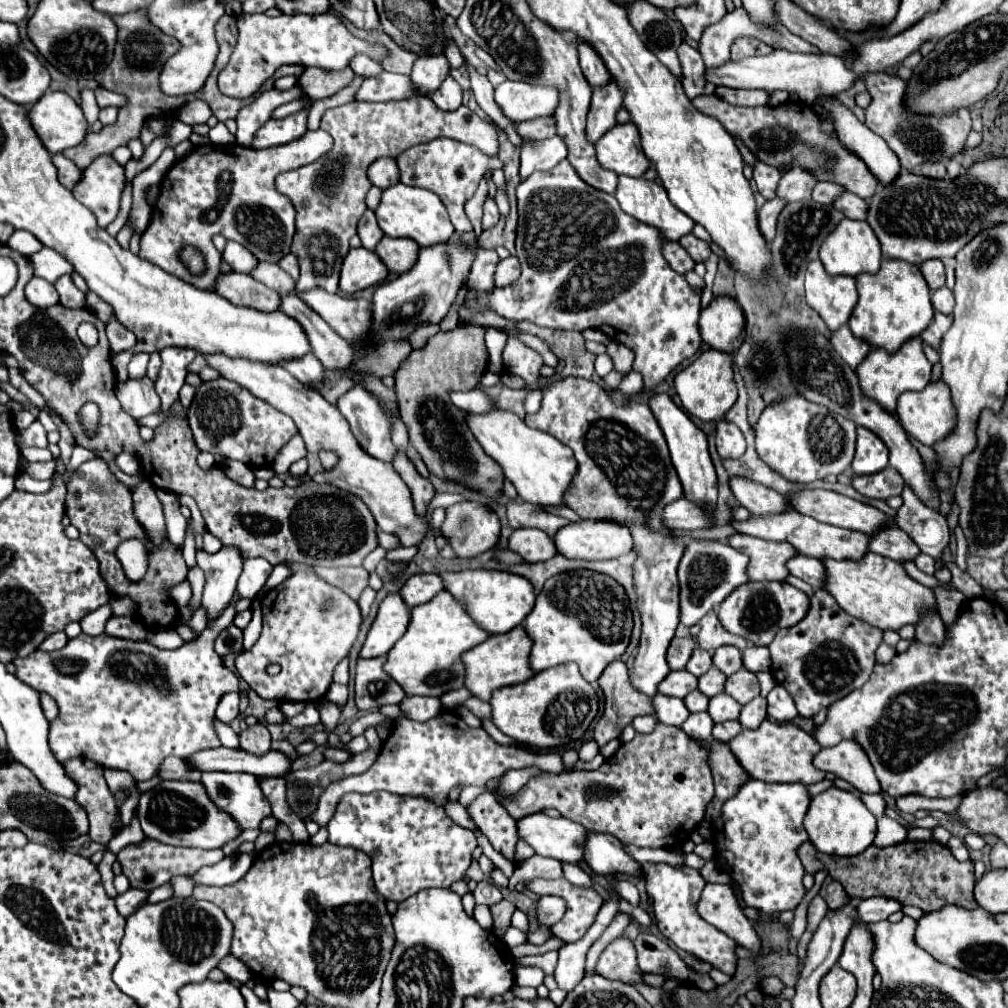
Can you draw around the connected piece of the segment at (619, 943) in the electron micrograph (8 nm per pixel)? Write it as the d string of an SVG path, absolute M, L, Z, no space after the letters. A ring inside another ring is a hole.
M616 939L612 941L600 955L596 973L606 979L616 979L622 983L640 983L642 971L636 963L636 951L632 941Z

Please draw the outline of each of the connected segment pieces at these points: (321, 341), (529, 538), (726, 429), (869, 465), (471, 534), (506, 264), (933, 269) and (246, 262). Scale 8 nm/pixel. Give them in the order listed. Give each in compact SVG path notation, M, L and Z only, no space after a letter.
M286 295L282 297L282 311L288 317L294 317L302 325L302 329L306 329L312 353L328 371L346 371L352 365L352 347L342 337L338 337L338 333L334 333L334 329L330 329L330 325L304 301L300 301L296 295Z
M516 529L510 535L510 549L528 563L548 561L558 553L554 539L542 533L542 529Z
M718 419L716 421L716 449L722 459L738 459L746 451L746 441L742 431L726 421Z
M858 427L858 443L856 443L856 455L852 461L852 469L856 475L870 475L878 473L884 467L888 467L888 449L884 441L870 433L870 429Z
M462 501L446 509L442 533L456 557L470 559L490 551L500 537L500 519L484 503Z
M508 257L498 263L494 283L496 283L496 287L506 287L506 285L514 283L518 277L520 277L520 263L516 257Z
M934 259L934 261L926 261L920 265L920 271L928 283L930 289L940 289L944 287L944 281L946 281L946 275L944 275L944 265L940 259Z
M236 241L226 243L226 249L224 249L222 257L232 267L232 271L236 271L236 273L250 273L258 263L258 259L246 247L242 247Z

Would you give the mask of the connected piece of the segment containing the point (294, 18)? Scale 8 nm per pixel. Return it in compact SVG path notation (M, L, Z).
M328 13L322 15L240 15L240 37L230 63L218 75L218 89L236 99L252 97L266 79L282 65L316 65L322 69L344 69L356 53L366 53L372 59L382 59L386 49L382 45L368 45L354 37L344 23Z

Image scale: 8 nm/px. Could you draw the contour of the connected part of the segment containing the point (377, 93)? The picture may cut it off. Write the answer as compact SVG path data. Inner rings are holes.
M378 73L378 77L368 77L356 91L356 101L392 101L412 97L410 77L396 73Z

